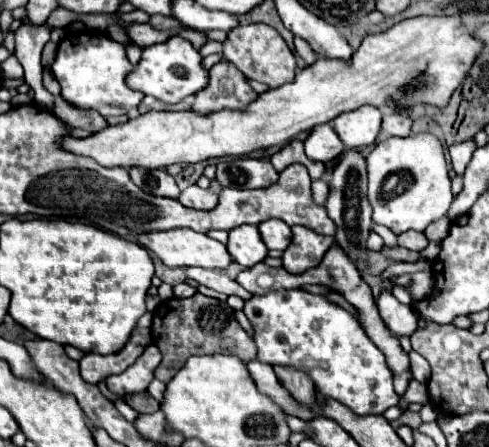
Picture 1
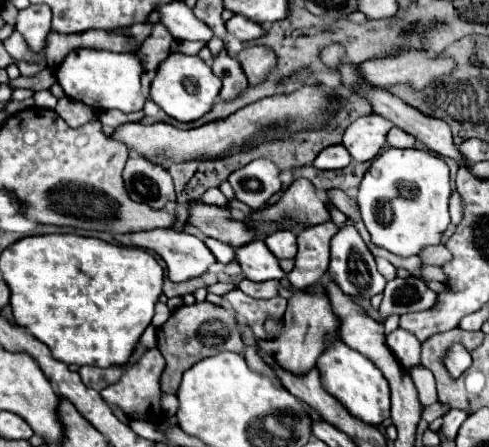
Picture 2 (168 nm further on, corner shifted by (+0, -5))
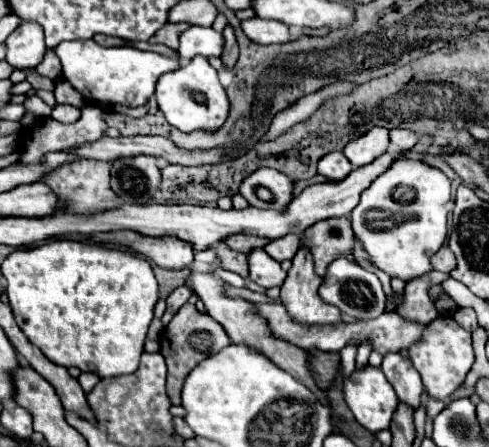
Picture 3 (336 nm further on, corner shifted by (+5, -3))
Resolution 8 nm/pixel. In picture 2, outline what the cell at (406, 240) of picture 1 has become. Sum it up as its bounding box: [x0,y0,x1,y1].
[420,245,452,267]

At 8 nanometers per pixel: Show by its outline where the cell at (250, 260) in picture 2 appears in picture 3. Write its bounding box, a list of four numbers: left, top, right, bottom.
[247,249,287,289]

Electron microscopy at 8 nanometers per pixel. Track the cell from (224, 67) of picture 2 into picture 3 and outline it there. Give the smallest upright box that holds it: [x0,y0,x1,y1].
[221,25,239,71]

